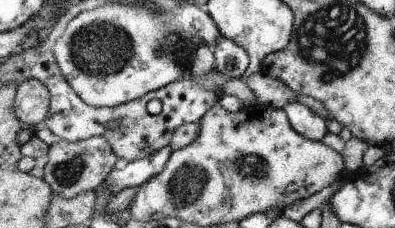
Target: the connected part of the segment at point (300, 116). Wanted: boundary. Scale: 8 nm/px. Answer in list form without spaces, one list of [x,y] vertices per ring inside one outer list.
[[[295,102],[286,105],[283,109],[288,115],[291,127],[307,139],[321,142],[328,132],[325,119],[315,114],[307,106]]]

